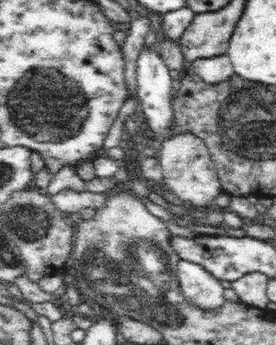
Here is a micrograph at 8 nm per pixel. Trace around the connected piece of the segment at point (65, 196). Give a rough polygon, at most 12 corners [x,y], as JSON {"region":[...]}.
{"region":[[63,189],[49,195],[66,214],[78,217],[85,207],[100,208],[107,193]]}

